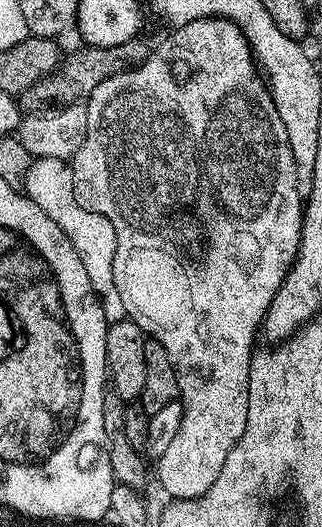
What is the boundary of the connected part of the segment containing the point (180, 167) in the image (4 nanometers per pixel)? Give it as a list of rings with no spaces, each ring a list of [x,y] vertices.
[[[215,16],[213,18],[197,18],[188,24],[171,29],[169,32],[171,34],[159,46],[155,45],[148,57],[139,66],[133,70],[122,71],[118,75],[109,76],[108,80],[104,80],[102,84],[97,85],[96,89],[90,94],[90,97],[85,100],[84,105],[86,115],[88,116],[88,128],[84,136],[84,144],[80,144],[80,148],[74,153],[72,169],[69,171],[68,176],[74,181],[74,195],[79,204],[82,205],[83,211],[100,218],[107,218],[116,232],[116,256],[112,256],[112,280],[116,284],[116,292],[120,292],[120,300],[126,309],[126,317],[131,318],[136,324],[140,324],[140,328],[146,335],[153,339],[153,341],[159,342],[164,348],[164,352],[168,352],[168,360],[172,360],[172,364],[174,365],[174,371],[178,377],[178,392],[183,406],[183,420],[180,423],[179,432],[173,437],[172,444],[156,460],[156,466],[158,466],[159,484],[170,493],[169,497],[171,499],[177,500],[180,498],[198,498],[201,494],[206,494],[208,488],[212,488],[212,484],[218,482],[220,468],[226,466],[228,452],[232,452],[232,448],[240,440],[240,436],[244,436],[244,428],[248,424],[250,360],[256,350],[254,336],[257,332],[259,335],[260,327],[263,325],[268,308],[272,304],[272,300],[276,296],[280,284],[286,279],[286,273],[290,271],[291,264],[298,257],[298,245],[300,244],[300,236],[302,235],[304,198],[303,195],[298,195],[300,193],[300,187],[298,185],[298,177],[296,176],[296,164],[292,160],[292,148],[288,144],[288,132],[284,132],[284,120],[280,120],[280,112],[276,112],[276,104],[270,95],[269,85],[264,81],[263,75],[256,65],[256,55],[250,48],[249,40],[242,35],[242,30],[239,26],[235,22],[228,21],[227,18]]]

